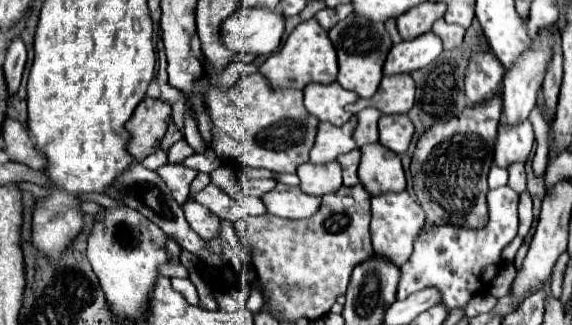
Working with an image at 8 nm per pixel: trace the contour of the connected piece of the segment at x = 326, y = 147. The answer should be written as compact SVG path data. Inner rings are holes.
M350 117L348 123L342 127L336 127L328 121L322 121L318 127L316 143L310 151L310 161L312 163L326 163L336 159L342 153L348 153L356 149L356 139L354 139L354 129L358 125L358 117Z

